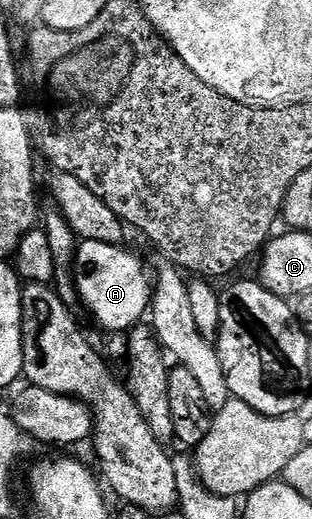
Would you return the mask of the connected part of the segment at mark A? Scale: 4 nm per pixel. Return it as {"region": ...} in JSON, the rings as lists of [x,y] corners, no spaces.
{"region":[[[98,241],[79,244],[74,260],[76,294],[79,302],[96,318],[100,327],[108,331],[131,332],[149,314],[153,296],[153,280],[150,271],[136,255],[131,255],[120,245],[106,245]]]}

